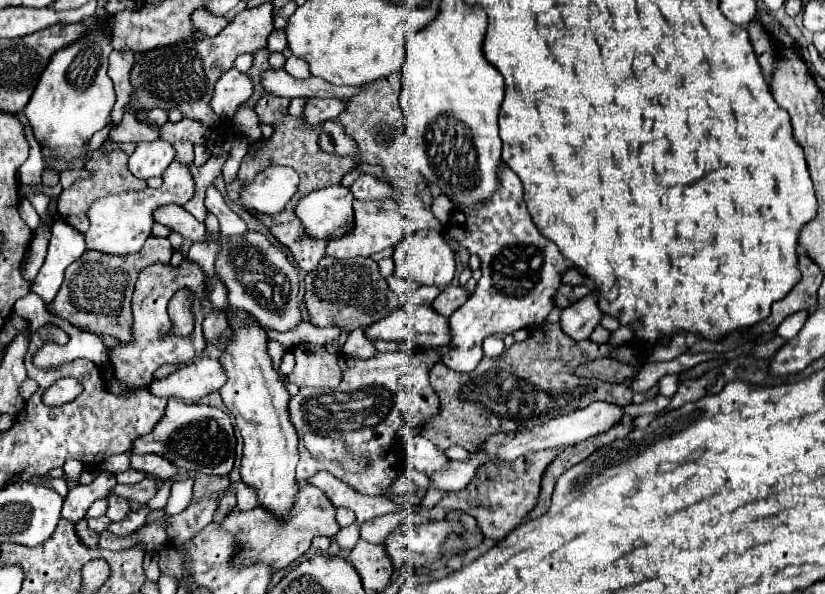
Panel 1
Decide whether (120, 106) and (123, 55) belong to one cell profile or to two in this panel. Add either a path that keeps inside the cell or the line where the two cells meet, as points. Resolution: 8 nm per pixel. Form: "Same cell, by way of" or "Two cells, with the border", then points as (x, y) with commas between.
Same cell, by way of (125, 80)

